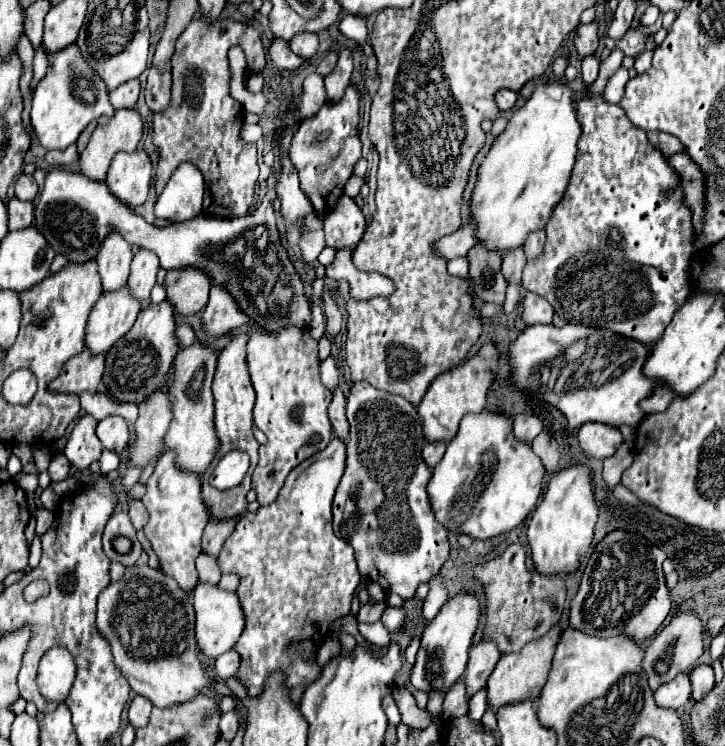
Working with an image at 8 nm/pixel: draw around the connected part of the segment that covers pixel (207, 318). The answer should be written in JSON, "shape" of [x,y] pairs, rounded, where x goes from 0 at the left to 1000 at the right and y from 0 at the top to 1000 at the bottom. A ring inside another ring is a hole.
{"shape":[[[292,381],[290,386],[290,402],[281,416],[279,434],[295,450],[306,450],[339,434],[356,440],[353,433],[328,413],[328,408],[323,408],[323,399],[317,397],[317,391],[312,391],[312,386],[306,386],[303,381]]]}

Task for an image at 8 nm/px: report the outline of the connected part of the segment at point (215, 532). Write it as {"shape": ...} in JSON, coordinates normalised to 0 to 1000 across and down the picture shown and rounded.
{"shape":[[[290,694],[290,700],[281,708],[281,718],[279,718],[279,737],[292,745],[301,745],[306,729],[323,710],[326,700],[328,700],[328,694],[312,694],[312,697]]]}

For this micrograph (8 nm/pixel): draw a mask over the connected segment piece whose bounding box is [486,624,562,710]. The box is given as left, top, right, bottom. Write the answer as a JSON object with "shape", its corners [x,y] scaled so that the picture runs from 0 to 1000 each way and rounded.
{"shape":[[[764,836],[764,842],[759,842],[759,847],[753,853],[748,853],[748,858],[734,858],[717,874],[698,877],[687,885],[681,901],[676,903],[676,912],[670,917],[673,944],[681,952],[687,952],[695,944],[714,941],[714,938],[742,938],[745,925],[753,917],[753,909],[756,909],[756,901],[759,901],[759,893],[761,893],[764,869],[767,869],[772,853],[775,853],[775,839]]]}

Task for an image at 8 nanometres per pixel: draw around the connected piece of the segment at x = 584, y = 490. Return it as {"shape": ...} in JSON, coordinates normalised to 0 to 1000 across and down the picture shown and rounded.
{"shape":[[[792,622],[761,638],[748,673],[739,678],[728,702],[728,729],[734,735],[734,751],[745,769],[761,767],[794,767],[803,745],[817,729],[819,705],[825,700],[825,678],[819,673],[817,635],[808,622]]]}

